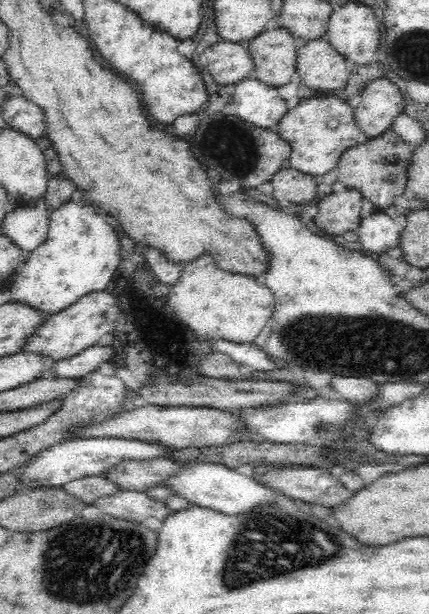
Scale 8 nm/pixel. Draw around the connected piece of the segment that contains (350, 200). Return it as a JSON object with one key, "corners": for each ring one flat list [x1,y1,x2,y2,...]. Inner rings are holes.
{"corners":[[351,188,337,194,330,193,320,200,315,209,315,224,330,235,344,235,346,231,358,231,362,200,361,193]]}

